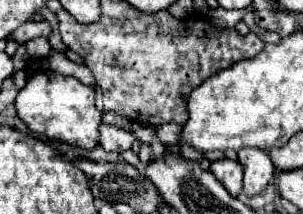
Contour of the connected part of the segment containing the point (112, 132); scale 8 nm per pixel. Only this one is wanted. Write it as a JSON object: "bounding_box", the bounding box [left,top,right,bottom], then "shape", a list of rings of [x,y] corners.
{"bounding_box":[99,123,135,153],"shape":[[[101,123],[99,127],[99,145],[105,149],[105,151],[115,151],[115,153],[121,153],[125,149],[131,149],[133,141],[135,141],[135,135],[131,131],[125,131],[125,129],[119,129],[115,125],[105,125]]]}

